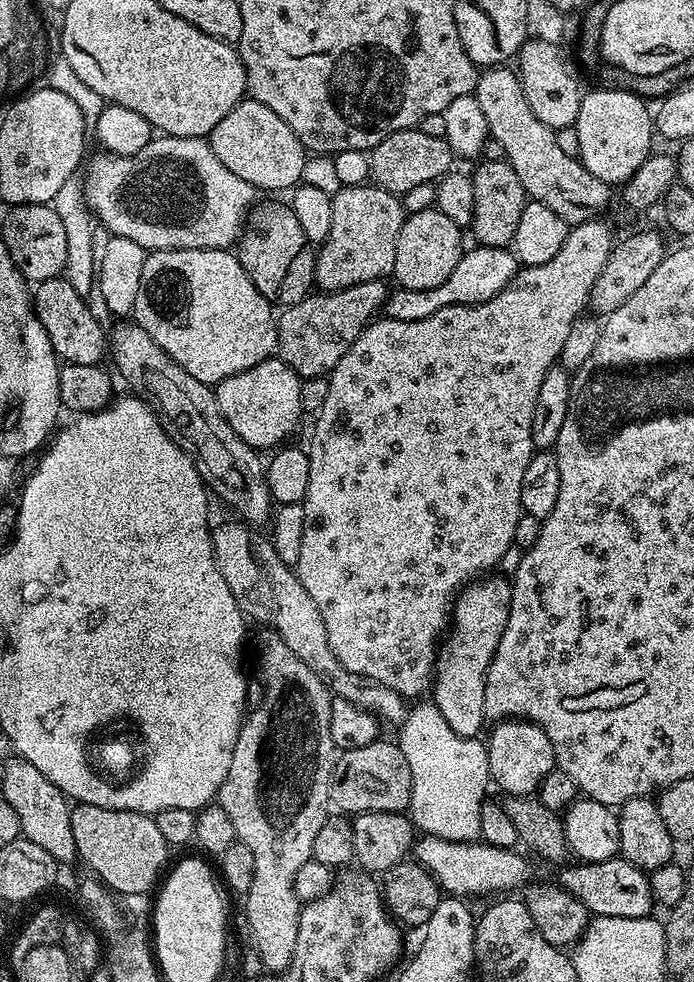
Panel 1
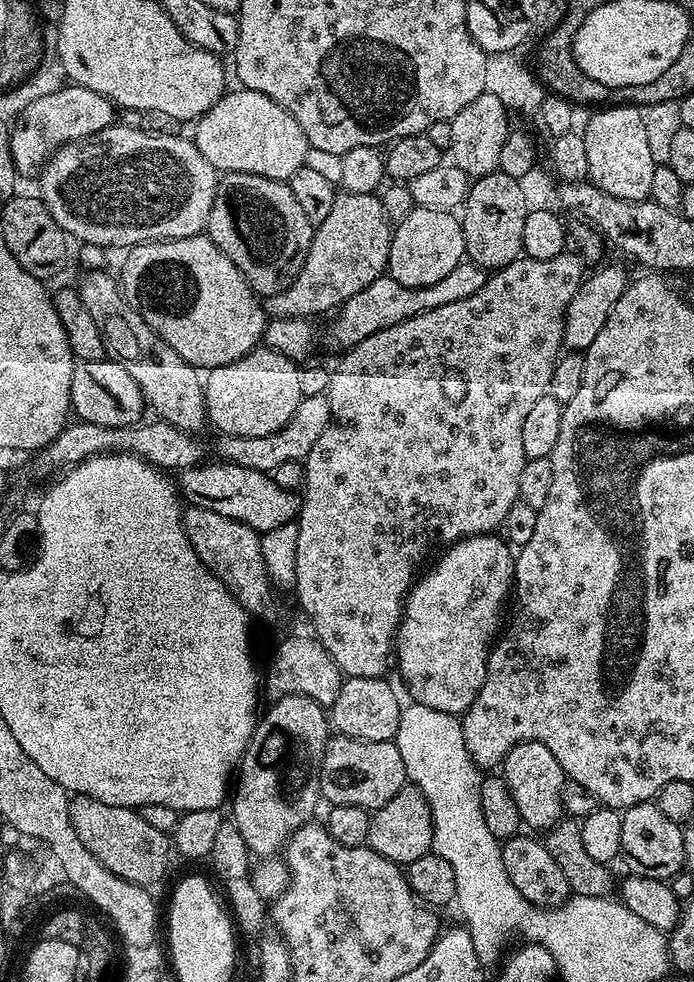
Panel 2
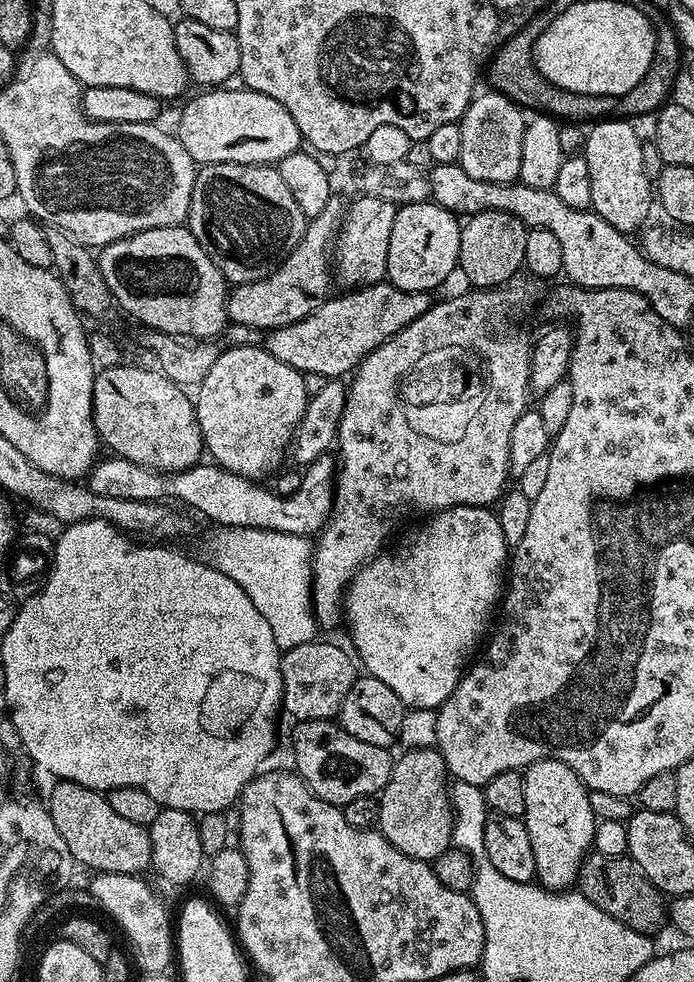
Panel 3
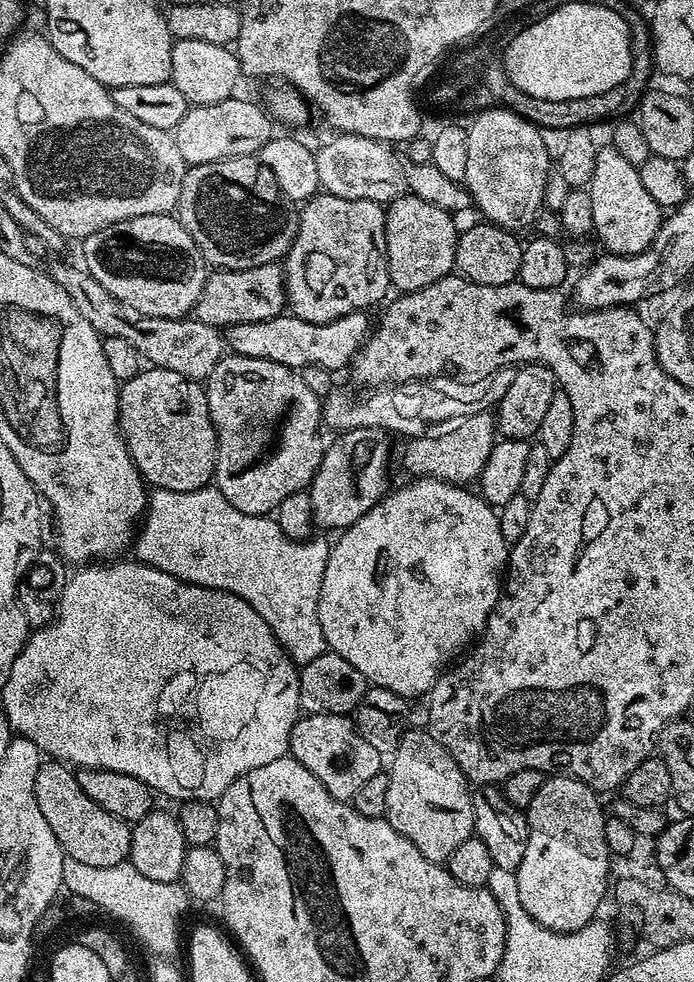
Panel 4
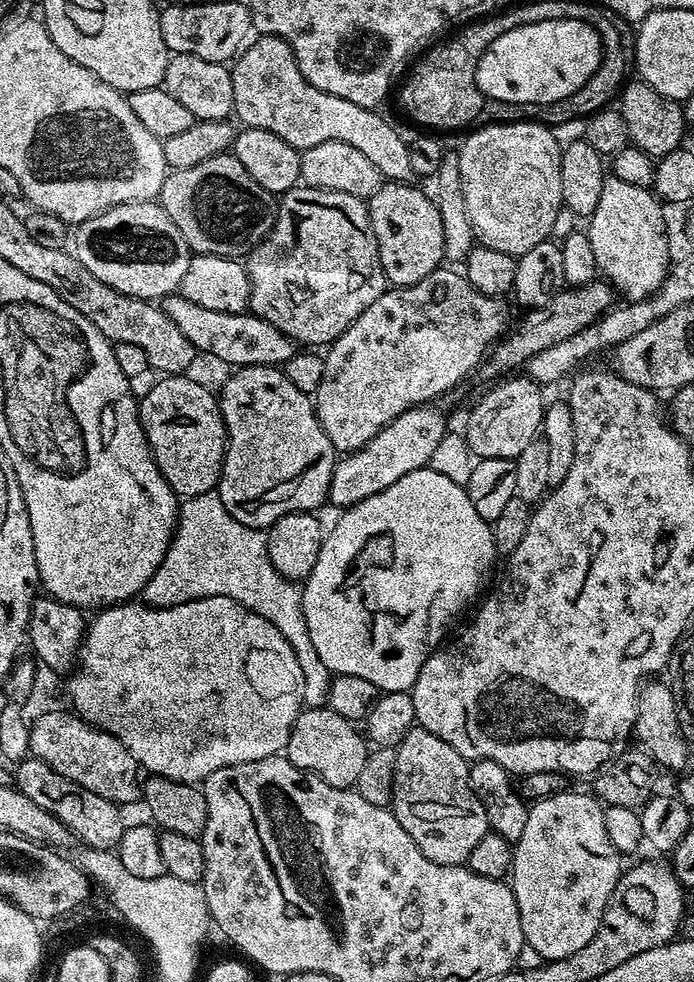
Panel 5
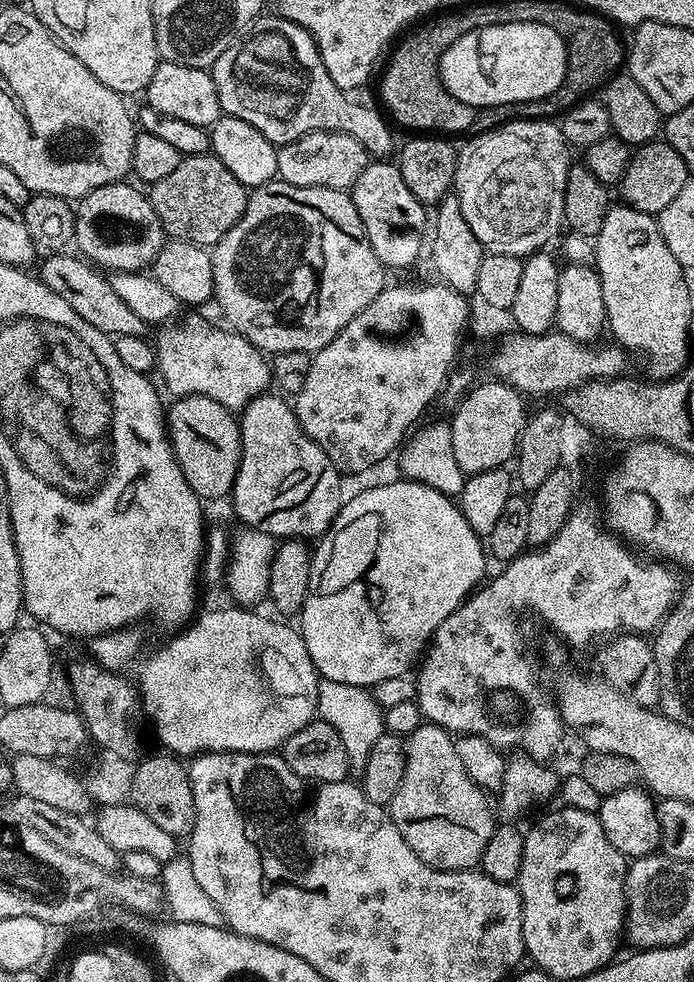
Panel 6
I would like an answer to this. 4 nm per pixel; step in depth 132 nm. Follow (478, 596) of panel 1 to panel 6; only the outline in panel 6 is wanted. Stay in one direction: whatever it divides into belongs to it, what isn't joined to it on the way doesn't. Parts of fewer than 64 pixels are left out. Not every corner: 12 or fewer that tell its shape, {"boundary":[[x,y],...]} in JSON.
{"boundary":[[347,497],[298,631],[325,680],[415,665],[483,578],[459,503]]}

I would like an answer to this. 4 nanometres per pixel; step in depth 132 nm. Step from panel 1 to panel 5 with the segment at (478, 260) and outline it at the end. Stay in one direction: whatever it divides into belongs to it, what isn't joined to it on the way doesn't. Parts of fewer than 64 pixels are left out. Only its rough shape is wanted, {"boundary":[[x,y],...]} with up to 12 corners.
{"boundary":[[164,297],[162,311],[196,347],[236,368],[283,366],[298,350],[248,312]]}

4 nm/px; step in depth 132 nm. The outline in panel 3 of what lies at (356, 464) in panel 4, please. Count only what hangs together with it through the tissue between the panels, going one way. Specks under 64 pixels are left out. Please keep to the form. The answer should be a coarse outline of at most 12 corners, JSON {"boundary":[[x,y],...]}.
{"boundary":[[118,455],[86,477],[110,498],[181,500],[218,526],[312,538],[338,464],[280,496],[215,462],[156,472]]}

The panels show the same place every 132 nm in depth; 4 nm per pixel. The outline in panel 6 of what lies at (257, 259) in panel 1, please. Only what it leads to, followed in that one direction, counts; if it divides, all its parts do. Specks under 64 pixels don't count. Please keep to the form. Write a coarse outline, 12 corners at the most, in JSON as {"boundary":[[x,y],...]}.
{"boundary":[[211,154],[150,188],[173,240],[216,244],[249,189]]}

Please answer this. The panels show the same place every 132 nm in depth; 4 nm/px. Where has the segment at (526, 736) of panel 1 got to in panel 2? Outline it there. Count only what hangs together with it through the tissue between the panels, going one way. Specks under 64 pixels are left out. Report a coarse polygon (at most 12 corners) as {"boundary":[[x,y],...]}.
{"boundary":[[522,742],[502,775],[527,827],[562,819],[566,777],[542,742]]}

